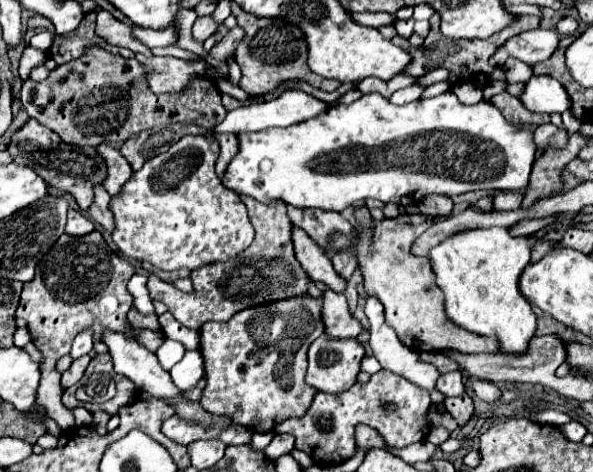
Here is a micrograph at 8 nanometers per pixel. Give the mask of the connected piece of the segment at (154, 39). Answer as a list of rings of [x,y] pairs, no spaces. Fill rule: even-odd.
[[[134,26],[133,36],[151,49],[155,47],[167,47],[175,44],[178,40],[178,35],[173,26],[163,30],[143,29]]]

